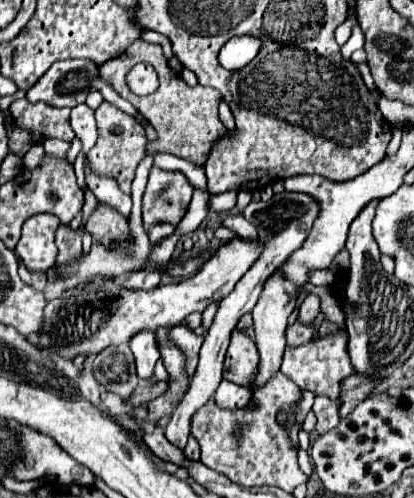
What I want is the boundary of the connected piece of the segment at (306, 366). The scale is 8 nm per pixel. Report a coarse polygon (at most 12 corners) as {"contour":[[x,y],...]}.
{"contour":[[346,329],[286,347],[282,373],[338,399],[354,375]]}

